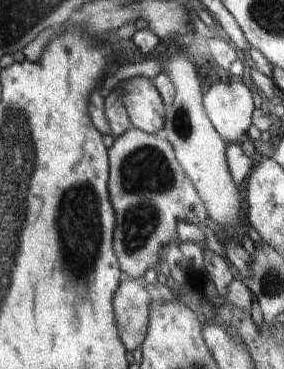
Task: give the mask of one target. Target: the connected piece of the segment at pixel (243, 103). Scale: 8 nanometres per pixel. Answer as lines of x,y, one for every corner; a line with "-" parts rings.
241,79
220,81
203,96
203,109
226,144
242,143
254,112
253,90

